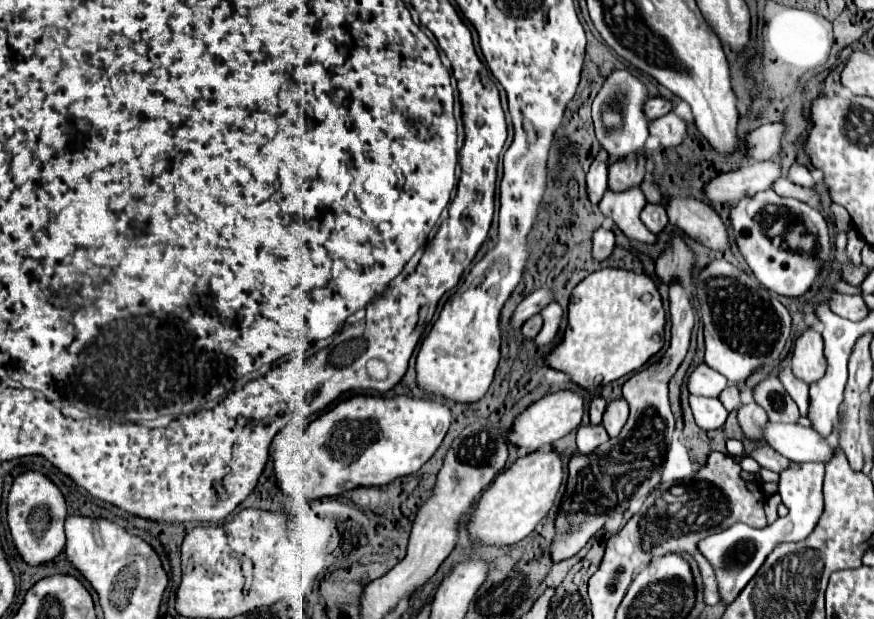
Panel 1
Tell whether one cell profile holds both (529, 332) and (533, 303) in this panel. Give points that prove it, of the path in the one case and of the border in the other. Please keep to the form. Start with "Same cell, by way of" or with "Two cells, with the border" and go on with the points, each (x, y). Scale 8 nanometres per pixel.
Two cells, with the border (520, 330), (521, 327), (524, 325), (524, 322), (526, 322), (526, 320), (529, 320), (532, 316), (538, 315), (540, 313)

